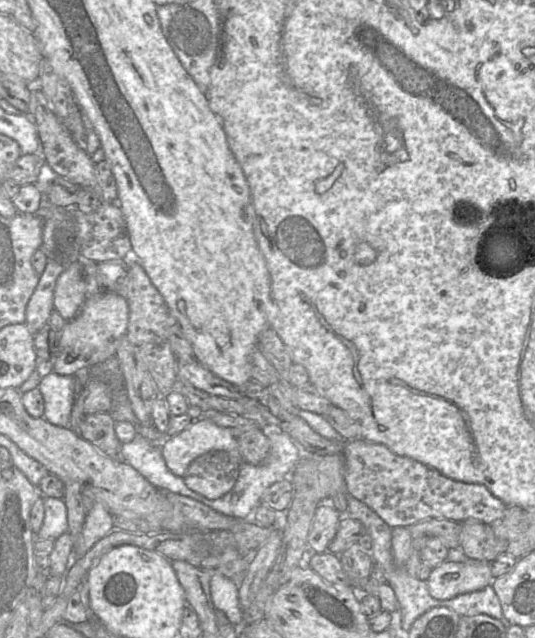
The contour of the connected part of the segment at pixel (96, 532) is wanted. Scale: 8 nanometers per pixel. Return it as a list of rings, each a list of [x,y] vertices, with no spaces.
[[[94,500],[94,506],[87,513],[85,523],[75,547],[69,555],[66,571],[62,576],[67,576],[74,563],[90,550],[99,540],[112,531],[114,517],[101,503]]]

